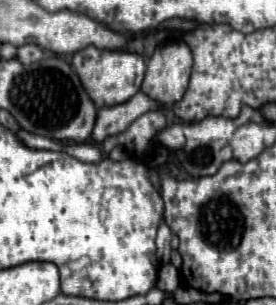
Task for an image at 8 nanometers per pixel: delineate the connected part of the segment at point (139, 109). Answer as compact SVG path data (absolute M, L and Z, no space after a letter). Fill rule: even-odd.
M140 91L130 101L122 103L122 105L98 109L98 119L96 119L96 125L94 125L94 131L92 131L92 141L102 143L106 137L126 131L126 127L134 119L138 119L146 111L152 111L152 109L158 109L158 107L162 107L162 105L152 101L150 97L146 97Z

